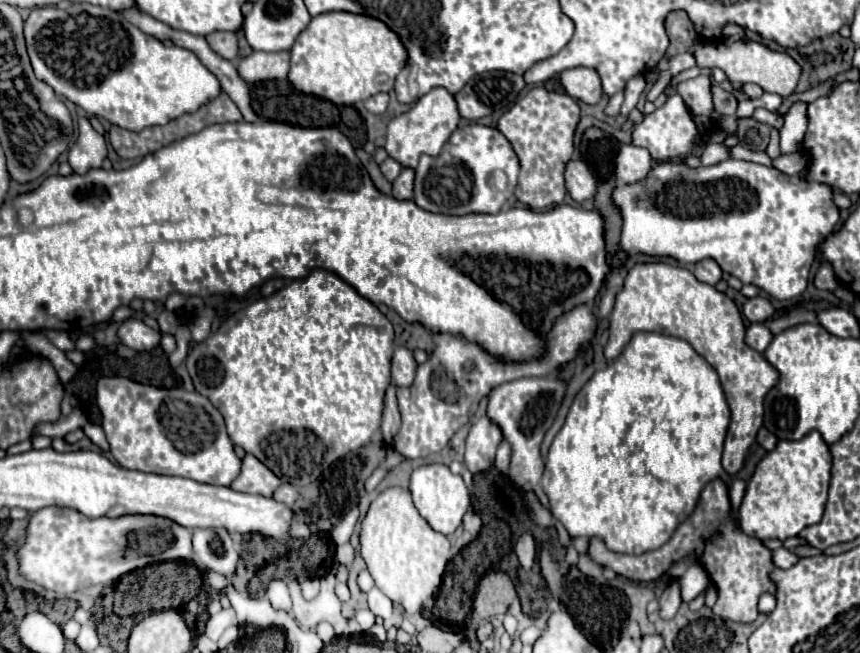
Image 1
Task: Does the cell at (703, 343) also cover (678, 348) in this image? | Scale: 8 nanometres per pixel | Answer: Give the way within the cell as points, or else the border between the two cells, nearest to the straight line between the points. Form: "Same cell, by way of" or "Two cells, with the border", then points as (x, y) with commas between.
Two cells, with the border (624, 347), (633, 336), (633, 333), (637, 331), (654, 331), (663, 333), (663, 335), (672, 335), (673, 337), (685, 339), (717, 371), (725, 394)

